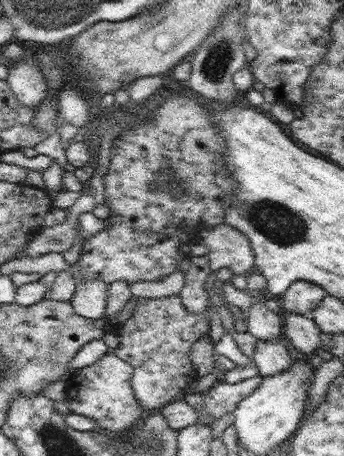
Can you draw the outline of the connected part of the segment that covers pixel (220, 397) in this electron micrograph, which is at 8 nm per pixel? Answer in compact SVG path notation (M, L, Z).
M256 375L236 384L229 384L222 379L203 394L204 410L217 421L225 413L232 413L236 404L249 397L261 383L262 376Z

